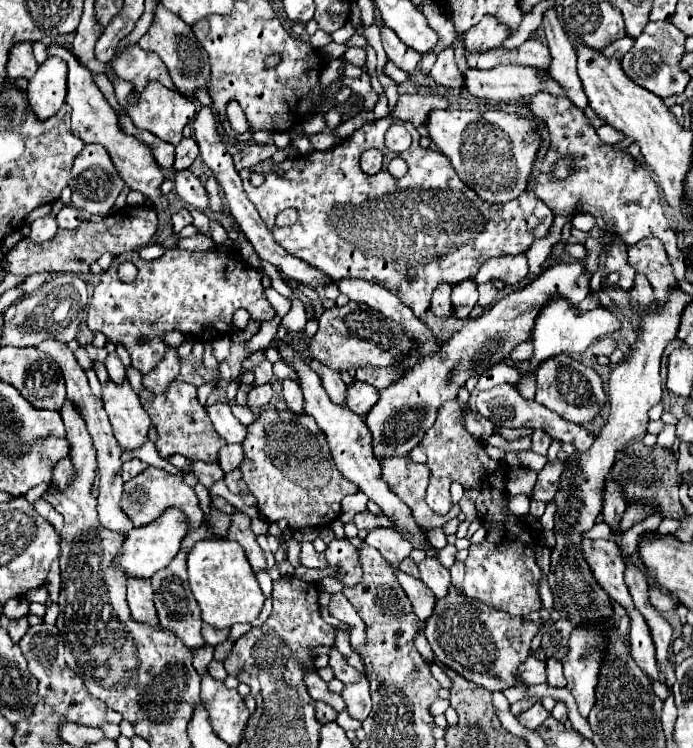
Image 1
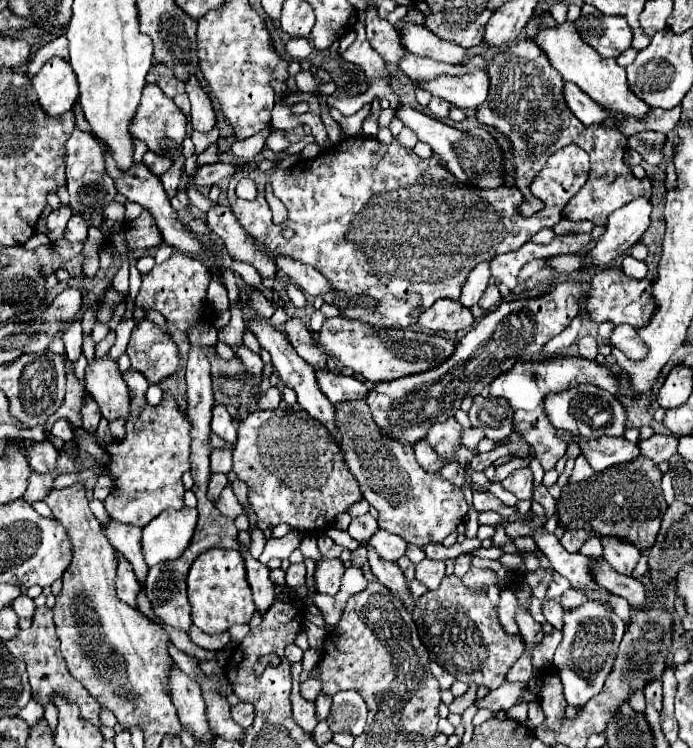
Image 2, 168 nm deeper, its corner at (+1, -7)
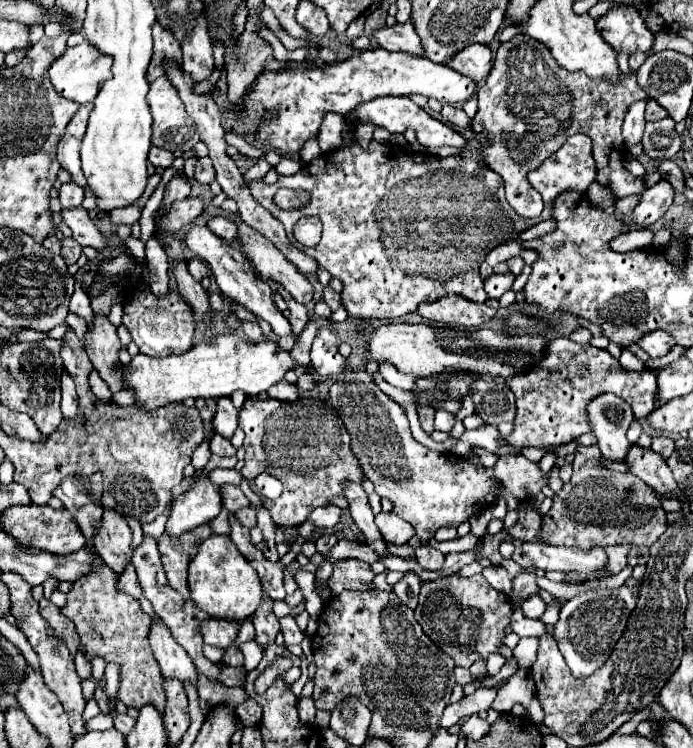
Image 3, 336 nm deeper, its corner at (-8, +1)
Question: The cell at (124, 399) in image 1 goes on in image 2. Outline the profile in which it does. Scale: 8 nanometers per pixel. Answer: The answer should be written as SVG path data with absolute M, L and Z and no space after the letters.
M105 355L103 359L95 359L91 365L87 365L85 387L95 397L103 417L109 423L117 419L127 421L131 411L131 399L115 361Z

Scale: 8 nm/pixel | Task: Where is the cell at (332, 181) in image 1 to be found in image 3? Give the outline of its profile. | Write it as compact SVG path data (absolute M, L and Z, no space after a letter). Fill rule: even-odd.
M586 135L568 137L564 147L552 153L538 169L528 173L528 179L544 199L545 208L535 221L534 219L524 221L510 207L504 209L502 205L504 183L500 181L500 175L494 173L486 163L480 165L480 161L472 157L440 159L428 153L424 153L422 157L420 153L406 151L392 143L380 145L376 141L370 143L368 151L364 151L358 143L354 143L348 149L320 155L318 159L306 163L296 175L278 177L274 185L252 181L248 187L252 191L252 197L284 225L292 245L296 245L292 227L300 217L316 215L322 221L320 245L304 247L302 251L308 253L312 259L316 259L320 267L328 269L332 277L338 277L344 283L342 305L346 307L352 319L374 321L374 319L402 317L406 313L416 311L420 303L432 303L446 293L456 293L456 295L466 297L468 301L484 303L488 295L484 293L484 283L480 279L480 263L484 261L486 253L502 241L518 237L518 233L522 233L526 227L548 220L556 195L564 191L584 193L588 185L596 179L596 161L592 157L590 139ZM278 187L308 189L312 195L312 201L302 211L290 211L290 213L282 211L272 201Z

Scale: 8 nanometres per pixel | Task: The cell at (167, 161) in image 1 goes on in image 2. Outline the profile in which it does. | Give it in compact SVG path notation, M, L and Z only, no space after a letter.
M149 151L149 159L147 159L145 163L149 165L149 169L151 169L155 175L161 175L161 173L165 173L165 171L171 167L171 159L159 157L159 155L151 153L151 151Z

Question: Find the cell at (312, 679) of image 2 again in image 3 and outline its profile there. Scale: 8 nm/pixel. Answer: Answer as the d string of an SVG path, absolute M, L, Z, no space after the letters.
M303 698L297 706L300 722L303 725L314 725L317 712L315 701L312 698Z

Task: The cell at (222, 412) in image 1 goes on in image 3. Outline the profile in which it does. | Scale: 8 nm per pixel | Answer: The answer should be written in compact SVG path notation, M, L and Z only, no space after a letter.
M220 397L216 403L216 413L214 413L214 431L226 439L232 439L236 427L238 427L236 407L232 405L230 397Z

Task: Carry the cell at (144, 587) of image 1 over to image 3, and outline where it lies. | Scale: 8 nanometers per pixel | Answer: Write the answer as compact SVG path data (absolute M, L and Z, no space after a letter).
M104 507L104 517L100 519L100 525L96 525L94 549L112 571L122 573L124 567L132 561L130 541L132 541L132 531L124 515Z

